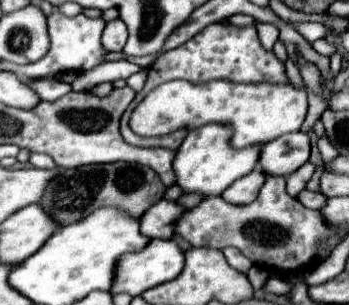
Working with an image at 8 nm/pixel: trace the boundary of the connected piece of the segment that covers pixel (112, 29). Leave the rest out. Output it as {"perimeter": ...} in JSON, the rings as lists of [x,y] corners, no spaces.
{"perimeter":[[[116,18],[116,20],[106,22],[106,28],[102,32],[102,46],[108,52],[122,52],[126,38],[128,38],[128,30],[126,30],[126,24],[122,20]]]}

